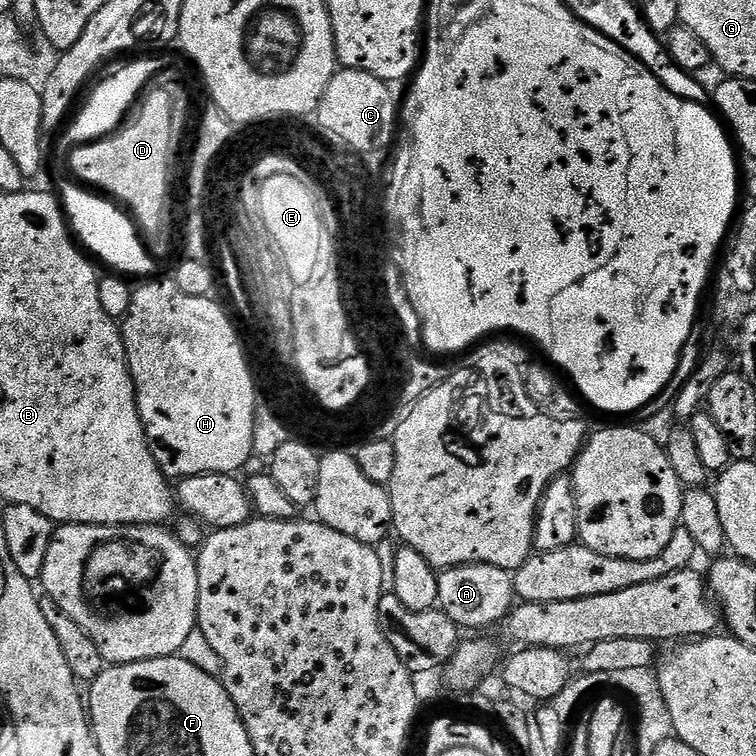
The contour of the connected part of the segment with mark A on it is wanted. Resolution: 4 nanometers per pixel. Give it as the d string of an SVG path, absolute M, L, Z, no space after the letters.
M489 564L460 565L438 576L439 609L460 628L486 628L503 623L516 604L513 575Z

